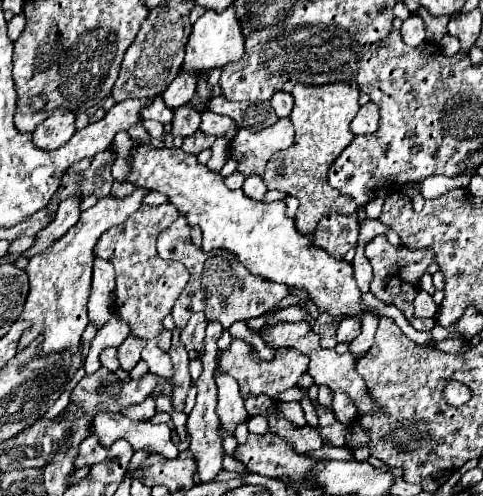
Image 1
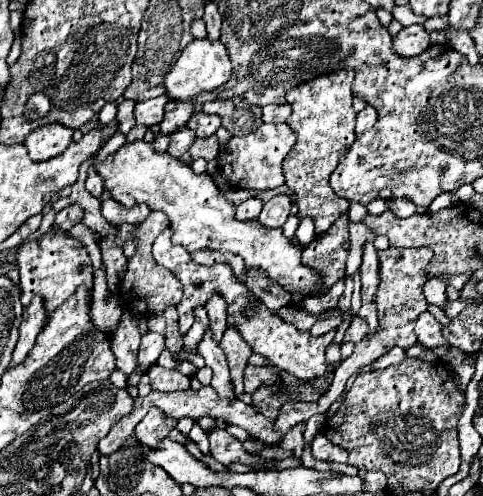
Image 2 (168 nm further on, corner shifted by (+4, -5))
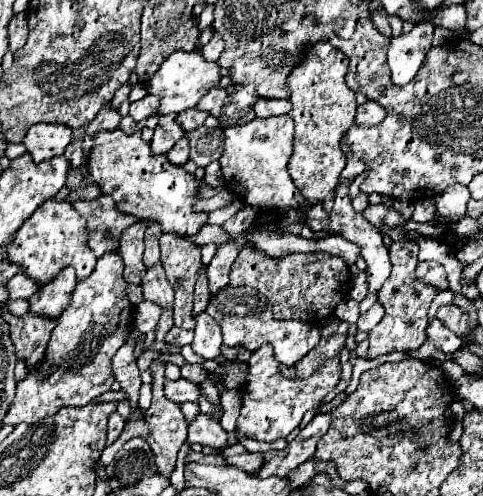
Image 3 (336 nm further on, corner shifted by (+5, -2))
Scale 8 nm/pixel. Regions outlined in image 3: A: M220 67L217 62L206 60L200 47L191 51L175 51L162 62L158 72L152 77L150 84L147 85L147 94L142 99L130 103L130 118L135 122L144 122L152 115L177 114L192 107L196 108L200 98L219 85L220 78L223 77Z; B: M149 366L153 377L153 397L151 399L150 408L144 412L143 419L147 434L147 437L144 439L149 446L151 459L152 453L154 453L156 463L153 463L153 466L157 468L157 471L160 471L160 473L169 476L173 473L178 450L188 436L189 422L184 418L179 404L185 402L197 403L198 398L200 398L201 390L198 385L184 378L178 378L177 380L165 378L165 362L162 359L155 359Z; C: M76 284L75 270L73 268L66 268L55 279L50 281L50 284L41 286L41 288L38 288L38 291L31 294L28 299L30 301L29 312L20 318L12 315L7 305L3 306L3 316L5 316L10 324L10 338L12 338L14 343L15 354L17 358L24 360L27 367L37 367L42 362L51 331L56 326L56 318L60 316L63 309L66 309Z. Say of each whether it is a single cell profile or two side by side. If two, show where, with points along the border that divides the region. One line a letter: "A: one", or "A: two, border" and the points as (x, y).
A: two, border (147, 94), (154, 94), (158, 98), (159, 105), (157, 111), (159, 113)
B: two, border (164, 377), (163, 395), (178, 404)
C: two, border (28, 312), (44, 315), (48, 319), (55, 319)

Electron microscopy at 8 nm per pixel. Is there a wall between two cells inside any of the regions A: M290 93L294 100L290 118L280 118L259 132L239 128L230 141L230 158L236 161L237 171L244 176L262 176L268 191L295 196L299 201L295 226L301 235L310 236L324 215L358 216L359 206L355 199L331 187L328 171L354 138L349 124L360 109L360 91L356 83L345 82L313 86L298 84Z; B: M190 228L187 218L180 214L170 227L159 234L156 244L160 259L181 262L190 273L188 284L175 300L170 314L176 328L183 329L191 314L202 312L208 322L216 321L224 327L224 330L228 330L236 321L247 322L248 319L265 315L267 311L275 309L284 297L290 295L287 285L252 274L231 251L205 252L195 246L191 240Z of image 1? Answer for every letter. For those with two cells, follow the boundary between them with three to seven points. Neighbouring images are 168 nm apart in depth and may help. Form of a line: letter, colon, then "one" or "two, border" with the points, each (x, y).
A: two, border (290, 118), (293, 128), (292, 142), (270, 158), (265, 164), (263, 175)
B: one

